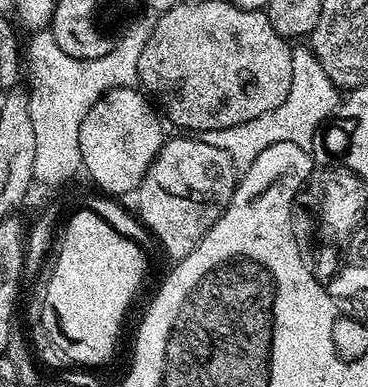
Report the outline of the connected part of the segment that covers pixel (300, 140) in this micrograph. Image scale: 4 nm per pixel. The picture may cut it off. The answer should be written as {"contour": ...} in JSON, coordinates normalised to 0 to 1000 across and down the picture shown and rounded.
{"contour":[[[804,119],[791,137],[796,220],[785,230],[785,251],[774,251],[774,261],[764,261],[764,271],[753,271],[753,282],[742,282],[731,292],[709,292],[709,302],[688,302],[688,313],[666,313],[655,323],[633,323],[622,333],[538,341],[535,354],[546,364],[557,364],[557,375],[579,375],[590,385],[622,395],[641,444],[671,442],[677,426],[688,426],[688,416],[698,416],[701,401],[717,385],[731,385],[731,375],[753,375],[764,364],[785,364],[796,375],[842,382],[856,346],[861,346],[861,359],[872,331],[908,300],[910,282],[927,264],[924,227],[913,225],[905,209],[894,209],[894,189],[883,189],[883,178],[872,178],[872,158],[861,158],[856,134],[845,129],[842,119],[813,119]]]}

